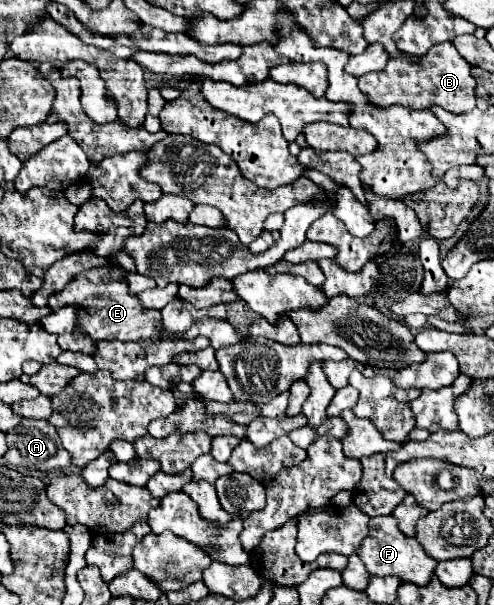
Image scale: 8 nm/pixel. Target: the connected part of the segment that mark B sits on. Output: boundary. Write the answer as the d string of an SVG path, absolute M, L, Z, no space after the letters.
M443 42L423 56L421 66L413 68L413 64L405 64L405 60L389 60L383 70L361 76L359 88L377 106L401 104L413 110L425 110L437 104L449 112L461 114L475 108L475 80L469 70L471 64L457 52L457 48L453 48L451 42Z

